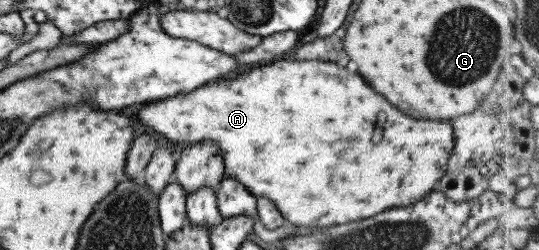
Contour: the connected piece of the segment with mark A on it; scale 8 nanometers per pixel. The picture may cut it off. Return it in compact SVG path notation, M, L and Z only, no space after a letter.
M290 56L278 58L266 67L250 69L248 73L238 73L232 79L220 77L218 81L196 87L190 93L178 93L178 95L172 95L170 99L146 102L136 113L136 123L144 125L146 131L152 131L162 142L172 145L190 147L190 145L200 143L200 141L212 141L220 149L225 177L238 181L237 183L243 186L248 194L251 194L254 198L265 198L274 203L276 209L286 221L296 226L308 228L342 225L343 223L368 219L382 212L382 209L404 207L419 201L424 195L434 190L434 183L444 173L447 166L446 159L450 157L450 151L452 151L452 129L446 123L442 123L442 121L416 121L416 119L410 119L402 113L398 113L390 103L386 103L386 99L382 99L378 93L374 93L356 73L348 73L344 67L338 67L336 63L324 63L324 61L317 60L297 61Z

